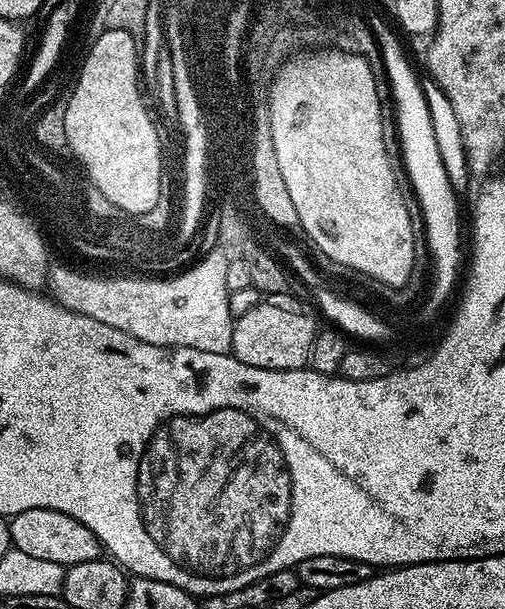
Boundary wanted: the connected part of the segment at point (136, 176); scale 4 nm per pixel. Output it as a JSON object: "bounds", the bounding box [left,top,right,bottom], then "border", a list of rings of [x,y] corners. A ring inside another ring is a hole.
{"bounds":[65,31,163,214],"border":[[[112,31],[101,39],[101,43],[97,43],[97,47],[93,47],[93,55],[89,55],[89,63],[85,63],[85,75],[81,75],[81,87],[77,87],[77,99],[73,99],[73,107],[65,112],[70,152],[85,158],[83,171],[88,180],[98,187],[106,204],[124,214],[147,213],[155,205],[161,191],[163,144],[141,100],[141,88],[142,84],[133,80],[133,42],[122,31]]]}

